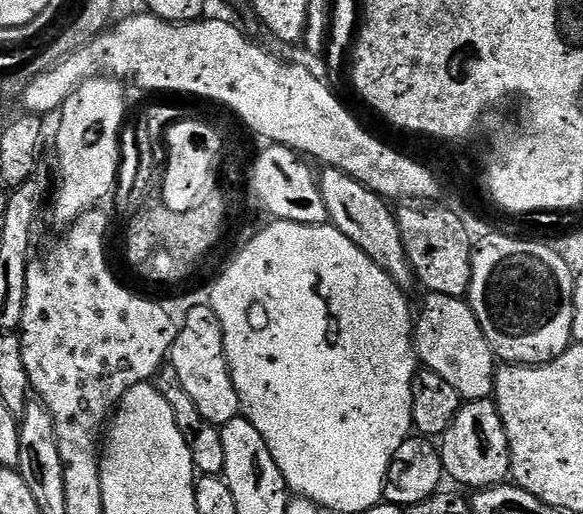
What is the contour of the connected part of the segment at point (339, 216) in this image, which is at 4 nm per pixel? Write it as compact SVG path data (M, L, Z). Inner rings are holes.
M324 167L321 172L318 175L318 184L322 201L326 201L328 223L337 227L342 237L350 237L350 241L354 241L354 245L358 245L358 249L362 249L366 257L370 257L370 261L377 263L393 279L396 286L406 289L406 286L412 285L414 276L405 257L393 208L388 208L391 207L389 200L338 169Z

